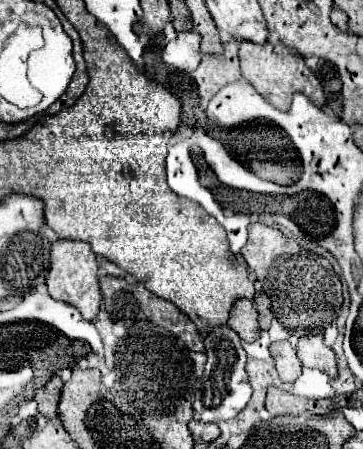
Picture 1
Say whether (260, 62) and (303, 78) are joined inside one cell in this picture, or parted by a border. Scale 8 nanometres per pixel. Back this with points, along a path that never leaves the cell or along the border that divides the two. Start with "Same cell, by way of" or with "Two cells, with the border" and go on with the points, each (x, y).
Same cell, by way of (264, 65)

